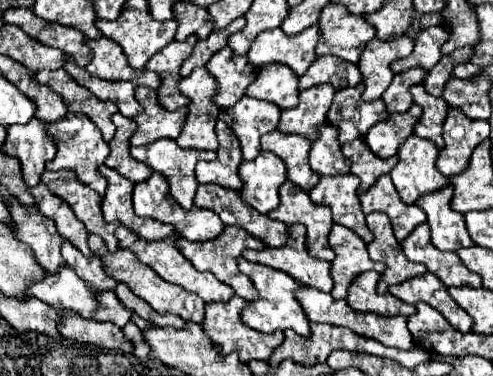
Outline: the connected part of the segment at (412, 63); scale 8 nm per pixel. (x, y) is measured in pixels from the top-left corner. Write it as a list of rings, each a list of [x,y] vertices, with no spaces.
[[[443,25],[423,29],[423,31],[415,37],[413,55],[409,55],[409,57],[399,59],[397,63],[393,63],[393,71],[403,73],[403,71],[409,71],[409,69],[413,69],[413,67],[433,69],[433,67],[439,63],[439,59],[443,57],[441,45],[447,43],[449,37],[451,37],[451,33],[449,33]]]

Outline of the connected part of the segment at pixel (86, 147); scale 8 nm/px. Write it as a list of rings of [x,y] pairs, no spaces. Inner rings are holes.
[[[67,113],[65,119],[61,119],[57,123],[49,123],[47,131],[49,131],[49,135],[55,137],[55,143],[57,143],[57,155],[53,161],[47,163],[47,169],[49,171],[73,169],[83,183],[87,183],[93,191],[97,191],[103,197],[107,191],[107,179],[99,173],[99,165],[105,163],[105,159],[109,155],[109,145],[103,141],[97,125],[87,115]]]

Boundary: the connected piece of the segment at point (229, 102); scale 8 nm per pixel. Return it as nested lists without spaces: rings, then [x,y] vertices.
[[[229,47],[217,51],[205,67],[219,79],[217,105],[221,109],[233,107],[233,103],[245,95],[245,89],[257,77],[257,67],[253,67],[247,57],[235,55]]]

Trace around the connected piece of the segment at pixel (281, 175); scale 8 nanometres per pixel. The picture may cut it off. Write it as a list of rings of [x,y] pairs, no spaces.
[[[263,151],[253,161],[245,161],[239,167],[239,175],[245,181],[241,195],[259,213],[269,213],[279,205],[279,187],[287,181],[287,167],[277,155]]]

